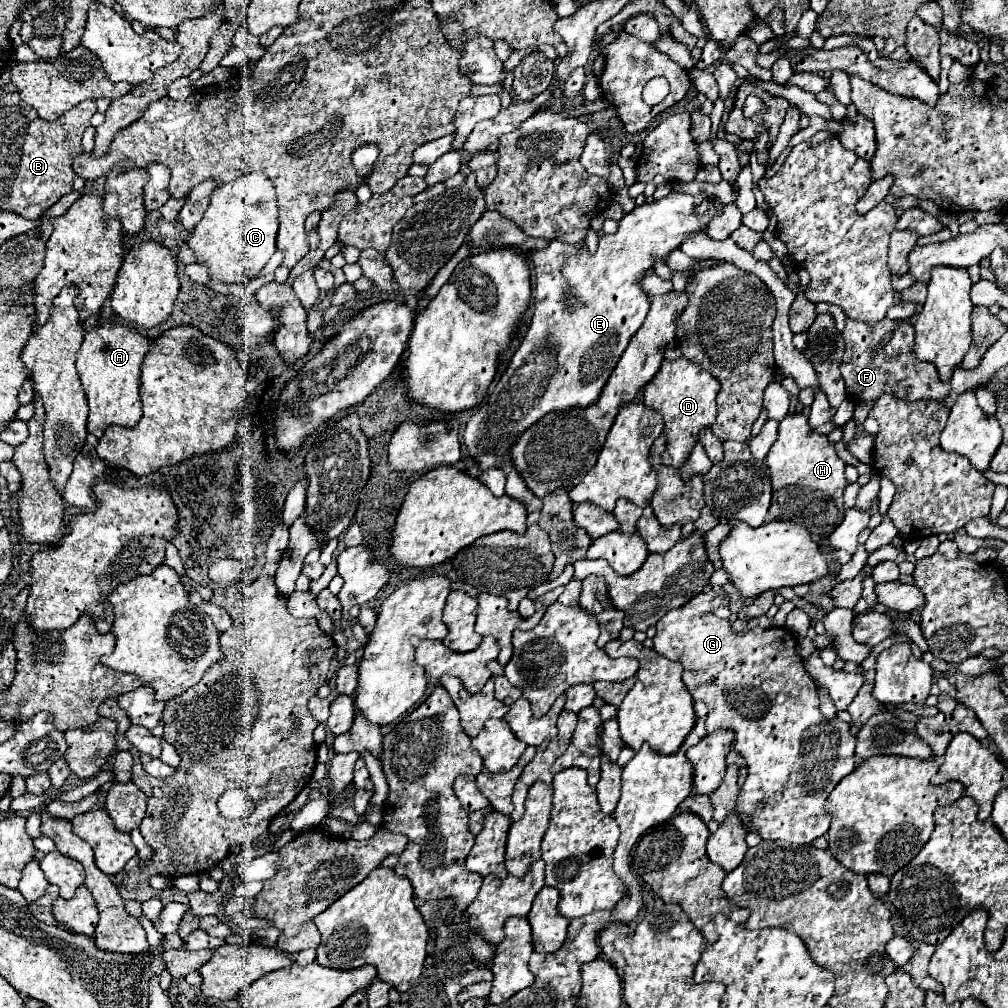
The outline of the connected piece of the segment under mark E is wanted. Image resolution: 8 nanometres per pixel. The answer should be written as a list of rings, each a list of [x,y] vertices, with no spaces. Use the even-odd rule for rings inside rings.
[[[670,192],[662,200],[654,200],[642,206],[636,206],[630,214],[626,214],[618,222],[618,230],[614,234],[604,234],[598,240],[598,250],[594,254],[588,252],[586,246],[578,248],[574,244],[564,244],[562,240],[552,240],[548,248],[532,254],[532,264],[536,272],[534,300],[532,300],[532,318],[526,324],[524,336],[514,350],[506,370],[494,386],[488,402],[482,402],[478,410],[472,414],[470,422],[464,430],[464,442],[468,456],[478,464],[484,472],[492,466],[500,468],[498,456],[502,460],[510,460],[510,450],[516,444],[518,436],[526,432],[532,424],[536,424],[542,416],[568,410],[568,408],[588,408],[594,404],[602,392],[602,386],[610,378],[616,362],[626,350],[634,332],[642,326],[648,312],[648,296],[638,288],[636,280],[654,266],[654,260],[664,260],[666,254],[680,246],[686,234],[700,232],[704,224],[710,222],[710,216],[722,210],[722,204],[716,202],[706,214],[694,214],[694,206],[700,204],[706,194],[688,196],[682,192]]]

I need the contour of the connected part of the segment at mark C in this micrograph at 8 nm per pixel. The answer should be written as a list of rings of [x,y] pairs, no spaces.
[[[246,174],[228,184],[220,184],[210,198],[210,206],[204,212],[202,220],[194,228],[188,238],[188,248],[196,256],[196,264],[204,264],[208,268],[210,280],[224,284],[244,284],[260,274],[264,264],[276,252],[276,232],[278,232],[278,208],[274,186],[262,174]]]

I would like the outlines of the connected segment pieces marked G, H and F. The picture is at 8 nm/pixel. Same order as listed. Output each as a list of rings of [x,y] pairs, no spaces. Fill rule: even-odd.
[[[710,590],[710,592],[702,592],[702,594],[696,594],[692,600],[688,600],[684,606],[680,608],[674,608],[670,612],[666,612],[662,616],[662,620],[658,620],[656,624],[656,636],[654,636],[654,650],[670,660],[678,660],[682,666],[684,666],[684,672],[682,672],[682,680],[684,684],[688,686],[690,694],[694,700],[702,700],[708,708],[708,714],[706,714],[706,732],[716,732],[720,728],[728,728],[732,730],[736,736],[734,736],[734,742],[730,744],[732,750],[736,750],[738,754],[744,756],[746,760],[746,766],[748,766],[748,778],[740,790],[740,796],[738,796],[738,804],[736,804],[736,814],[748,814],[752,818],[750,826],[746,826],[746,830],[754,828],[760,832],[760,836],[764,840],[786,840],[786,842],[794,842],[794,844],[810,844],[814,838],[818,836],[824,836],[830,828],[830,814],[824,810],[824,802],[828,798],[828,794],[832,792],[832,788],[844,778],[848,776],[852,770],[854,770],[854,744],[856,744],[856,738],[850,736],[848,732],[848,724],[840,722],[840,720],[826,720],[822,714],[820,714],[820,698],[818,698],[818,686],[816,682],[806,674],[806,670],[802,668],[802,658],[796,654],[796,638],[784,630],[784,628],[752,628],[750,632],[746,634],[740,634],[740,632],[734,632],[730,628],[730,622],[728,620],[720,620],[714,612],[712,612],[712,600],[716,598],[716,592]],[[758,802],[764,802],[764,806],[760,808]]]
[[[788,414],[780,426],[778,426],[778,440],[770,448],[766,456],[766,464],[770,468],[770,478],[772,478],[772,506],[770,506],[770,516],[776,520],[790,520],[798,522],[804,528],[810,530],[810,534],[828,538],[830,532],[842,522],[844,516],[844,504],[842,504],[842,492],[848,486],[844,478],[844,468],[846,462],[838,456],[836,446],[828,440],[826,434],[818,434],[808,426],[808,420],[804,414]]]
[[[884,318],[882,322],[876,322],[876,324],[866,324],[866,326],[860,326],[860,332],[862,332],[862,340],[866,340],[870,344],[870,348],[864,348],[864,350],[870,350],[870,352],[858,352],[858,344],[856,342],[846,342],[846,352],[844,352],[844,358],[842,358],[842,364],[840,364],[840,372],[842,372],[842,378],[846,382],[846,396],[852,404],[860,404],[860,402],[874,402],[878,400],[882,394],[892,394],[904,402],[918,402],[918,400],[944,400],[950,392],[950,384],[948,382],[942,382],[938,378],[938,372],[934,368],[932,362],[922,362],[914,356],[914,328],[912,324],[904,322],[904,320],[888,320]],[[886,338],[886,346],[882,350],[878,350],[876,346]]]

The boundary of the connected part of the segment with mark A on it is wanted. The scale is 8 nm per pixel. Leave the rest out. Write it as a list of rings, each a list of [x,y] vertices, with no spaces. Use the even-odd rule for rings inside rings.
[[[100,326],[86,332],[78,350],[76,370],[80,374],[82,388],[88,398],[90,416],[88,432],[100,438],[112,424],[134,428],[140,420],[140,366],[150,348],[150,342],[128,326]]]

